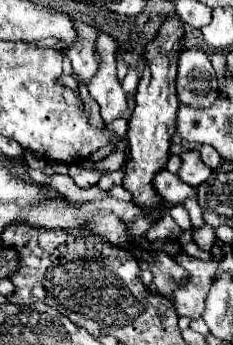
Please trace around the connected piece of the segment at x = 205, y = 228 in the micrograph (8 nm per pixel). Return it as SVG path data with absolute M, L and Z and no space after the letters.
M202 225L200 229L192 229L192 241L204 251L210 251L214 247L214 239L216 239L216 233L210 225Z

